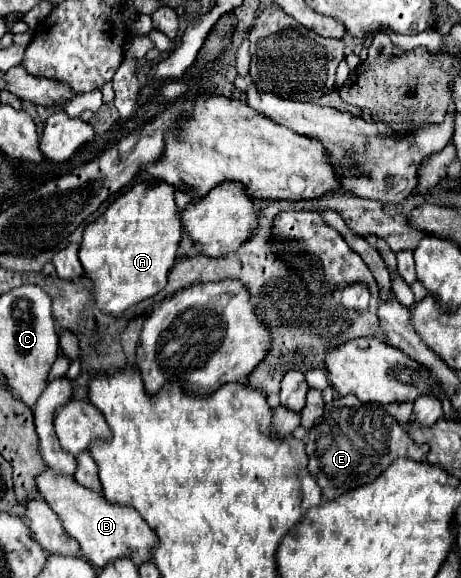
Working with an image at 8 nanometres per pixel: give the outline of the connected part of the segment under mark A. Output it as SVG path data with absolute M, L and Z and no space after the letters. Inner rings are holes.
M138 182L84 228L80 262L94 282L92 292L102 312L118 316L128 306L154 296L166 286L166 276L174 266L182 240L174 190L166 182Z

